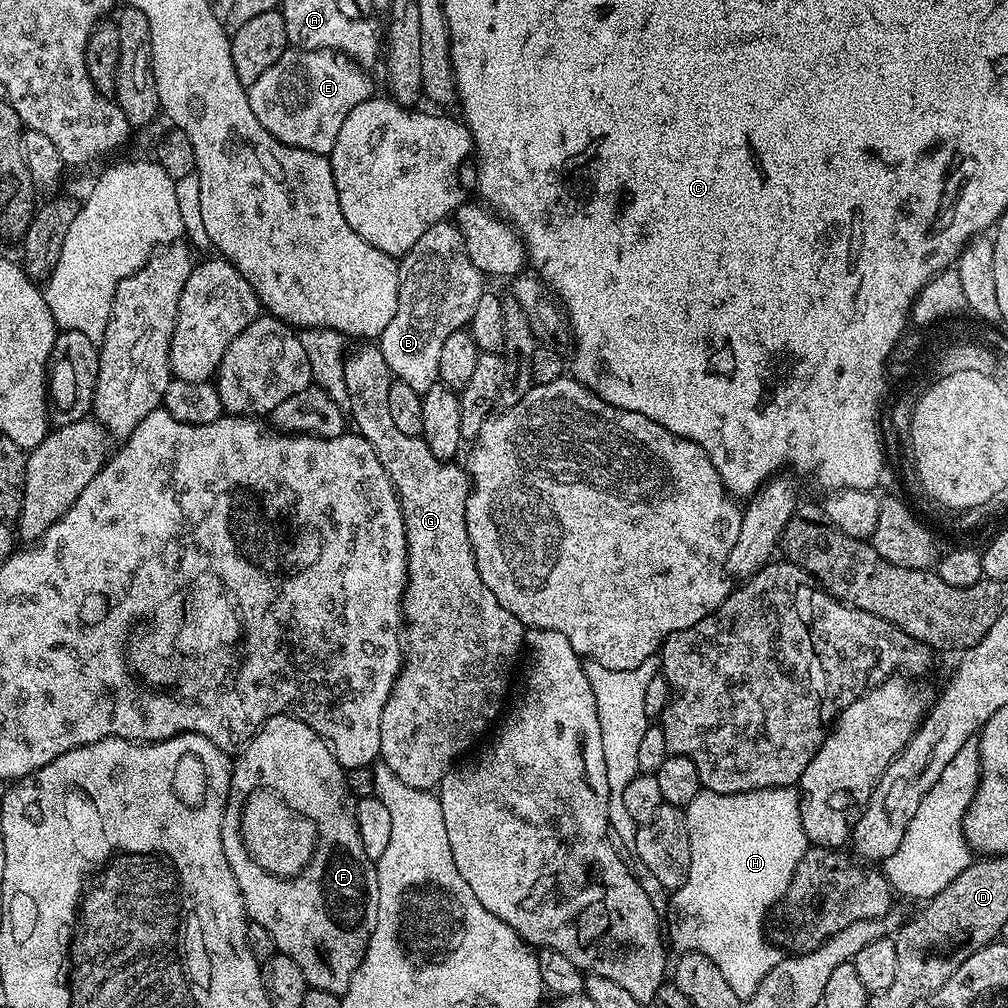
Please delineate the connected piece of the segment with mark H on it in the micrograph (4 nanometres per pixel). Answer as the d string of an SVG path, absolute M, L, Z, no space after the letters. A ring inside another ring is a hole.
M792 786L787 788L763 788L762 790L750 790L749 792L739 792L738 794L722 794L721 792L701 790L694 798L694 802L688 804L684 817L686 818L686 826L690 834L690 870L683 886L671 893L672 909L669 910L668 916L666 912L667 939L670 941L671 947L672 944L676 947L675 951L677 953L698 952L706 954L710 958L710 962L714 962L718 966L718 970L722 970L726 982L730 982L730 987L734 989L734 994L738 994L738 998L742 1002L749 1000L754 994L754 990L758 990L762 978L766 978L766 974L770 974L770 970L774 970L776 963L782 959L781 949L766 935L764 919L767 918L768 911L772 907L773 911L783 901L786 890L794 878L794 870L798 866L798 862L802 862L802 854L806 854L806 850L810 846L806 830L802 830L800 793Z

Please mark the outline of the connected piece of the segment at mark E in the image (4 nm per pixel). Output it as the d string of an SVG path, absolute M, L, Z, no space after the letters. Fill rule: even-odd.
M289 46L258 82L247 85L250 110L283 144L328 156L334 142L338 142L338 130L342 130L346 114L374 95L372 80L364 72L342 52Z

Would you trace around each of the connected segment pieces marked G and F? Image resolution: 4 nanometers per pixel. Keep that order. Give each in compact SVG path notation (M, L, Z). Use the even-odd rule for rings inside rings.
M379 347L360 348L353 356L351 353L344 361L344 377L348 395L346 408L351 423L353 420L359 436L374 446L378 462L382 462L392 485L396 487L408 543L402 663L390 698L382 710L379 759L390 766L390 770L394 770L406 786L432 790L439 785L445 771L465 755L463 752L488 727L491 729L497 723L509 695L508 671L515 666L516 659L517 664L521 659L526 628L518 618L514 618L514 614L510 614L510 610L500 605L494 594L490 594L490 586L486 586L486 582L482 582L482 574L478 574L478 562L466 530L466 502L472 488L467 471L461 465L459 468L459 463L434 458L423 436L402 434L394 423L386 402L386 394L394 377Z
M224 816L222 846L226 850L230 870L234 870L238 890L244 895L244 910L249 921L261 925L270 934L279 955L289 956L294 958L294 962L298 962L298 970L302 970L309 988L343 994L350 986L350 978L354 978L354 970L358 970L362 962L364 951L370 942L370 934L378 918L376 866L366 854L366 850L362 850L362 838L358 838L356 816L348 816L348 824L322 826L336 830L322 830L322 842L316 860L296 882L280 882L258 870L242 852L236 826L236 816Z

